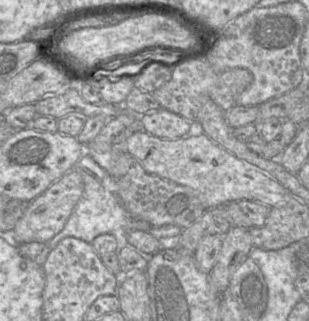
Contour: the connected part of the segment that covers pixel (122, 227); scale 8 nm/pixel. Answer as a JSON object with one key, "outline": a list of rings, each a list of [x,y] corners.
{"outline":[[[83,154],[72,169],[79,172],[82,177],[84,185],[83,194],[66,221],[64,228],[47,243],[50,249],[53,249],[63,238],[66,237],[74,237],[91,243],[94,238],[104,233],[113,234],[118,241],[118,249],[120,249],[125,245],[129,245],[126,235],[127,232],[131,230],[149,231],[153,228],[178,227],[174,225],[153,227],[148,222],[133,217],[123,207],[117,196],[116,180],[111,177],[101,166],[99,166],[89,156],[89,154]]]}

